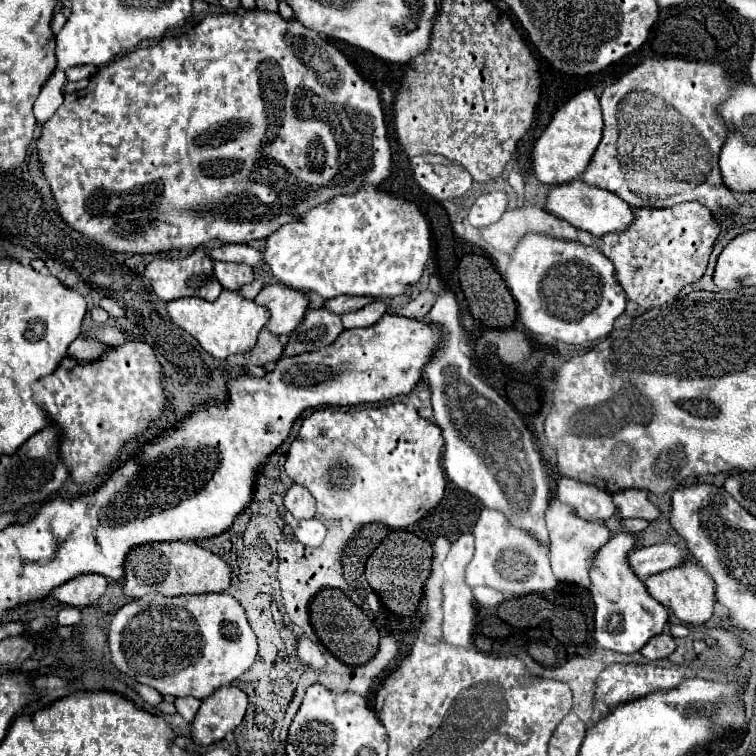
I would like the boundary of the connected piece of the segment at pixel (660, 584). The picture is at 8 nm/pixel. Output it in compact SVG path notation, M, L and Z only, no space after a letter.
M694 560L692 562L686 562L684 566L676 566L668 572L660 572L660 574L654 574L650 578L644 580L650 596L654 600L658 600L662 606L670 608L672 614L686 622L686 624L692 624L692 626L702 626L710 620L712 612L714 612L714 602L716 602L716 596L714 596L714 580L704 572L704 568L700 568Z

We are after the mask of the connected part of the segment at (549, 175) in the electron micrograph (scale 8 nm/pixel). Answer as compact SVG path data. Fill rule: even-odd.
M592 90L578 92L570 102L566 102L546 126L542 136L536 140L532 148L532 174L538 182L546 186L558 186L580 178L590 164L590 158L602 138L602 112L600 102Z

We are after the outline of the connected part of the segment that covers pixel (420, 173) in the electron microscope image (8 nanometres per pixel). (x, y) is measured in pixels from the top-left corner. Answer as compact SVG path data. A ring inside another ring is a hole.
M420 154L410 158L410 166L418 186L440 202L460 198L472 186L470 172L444 156Z

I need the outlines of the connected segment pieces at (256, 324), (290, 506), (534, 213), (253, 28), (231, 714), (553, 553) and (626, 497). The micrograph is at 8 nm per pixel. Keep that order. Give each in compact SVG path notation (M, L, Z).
M222 290L222 294L218 296L216 302L206 302L200 298L180 298L180 300L172 300L168 302L168 314L172 318L172 322L176 322L180 328L184 328L190 336L194 336L200 346L210 352L212 356L224 360L232 354L240 354L240 352L248 352L256 340L260 330L266 326L270 312L268 308L254 304L252 300L244 298L240 292L230 292L230 290Z
M292 484L284 496L284 506L286 510L296 518L314 518L316 516L316 500L314 496L300 484Z
M524 206L524 208L514 208L504 212L500 222L482 228L480 236L492 248L512 254L516 242L526 232L544 232L556 238L576 240L576 228L572 224L566 224L564 220L558 220L556 216L550 216L546 210L534 206Z
M256 10L256 12L248 12L244 16L238 16L238 14L232 14L232 12L222 12L222 14L208 14L204 20L200 20L190 32L178 36L178 38L164 38L160 40L158 44L154 46L148 46L148 48L136 48L116 60L112 60L112 64L106 64L104 68L100 68L92 78L90 78L90 84L80 90L80 92L74 92L74 94L66 94L64 96L64 104L56 110L56 114L42 126L40 130L40 140L38 140L38 154L44 162L44 176L54 192L54 198L58 202L58 208L60 208L60 214L62 218L80 234L92 238L94 242L98 242L100 246L112 250L112 252L130 252L130 254L136 254L136 252L150 252L150 254L158 254L158 252L168 252L168 250L196 250L200 246L206 246L210 240L222 240L224 244L248 244L252 240L264 240L268 238L276 228L280 228L282 224L288 224L290 220L296 220L300 218L304 212L308 212L310 208L322 204L324 200L330 200L338 194L348 194L348 192L356 192L360 186L364 184L372 184L372 186L378 186L382 180L388 178L390 174L390 144L386 140L386 124L384 124L384 112L382 112L382 104L380 104L380 96L378 92L374 90L372 84L368 84L356 70L354 66L326 40L322 40L314 30L308 30L304 28L298 20L284 20L278 12L262 12L262 10Z
M236 686L218 688L212 696L204 698L192 720L192 742L208 746L222 740L244 718L248 696Z
M560 500L550 502L546 510L546 522L550 532L550 560L552 560L552 572L562 582L572 582L582 588L588 588L588 570L594 554L612 538L612 532L608 526L598 522L586 522L576 516L576 512L562 504Z
M622 490L614 494L614 504L620 510L622 518L644 518L644 520L658 520L662 516L660 508L646 500L644 490Z

